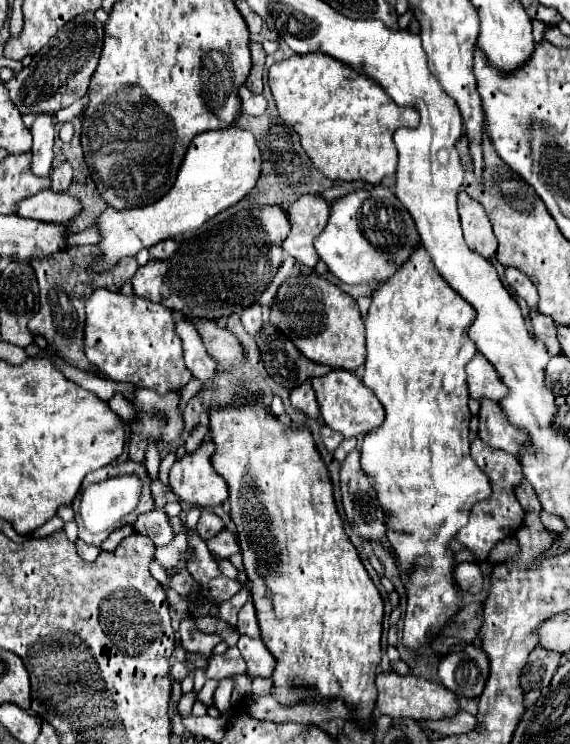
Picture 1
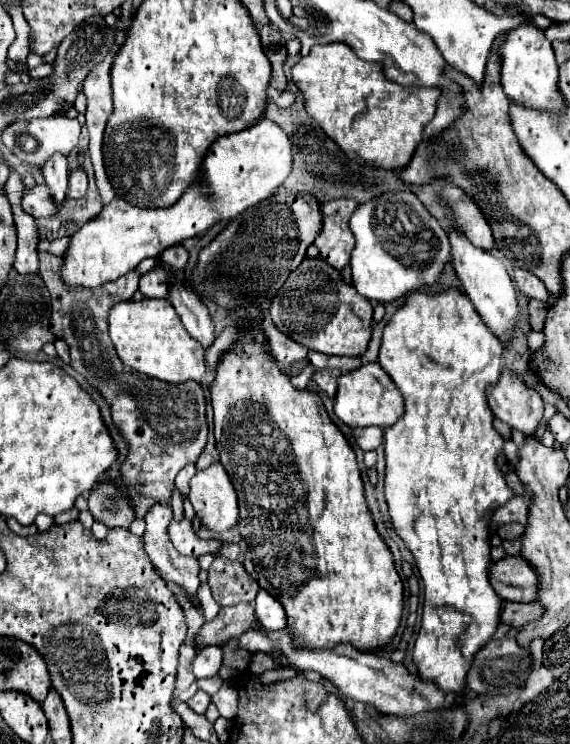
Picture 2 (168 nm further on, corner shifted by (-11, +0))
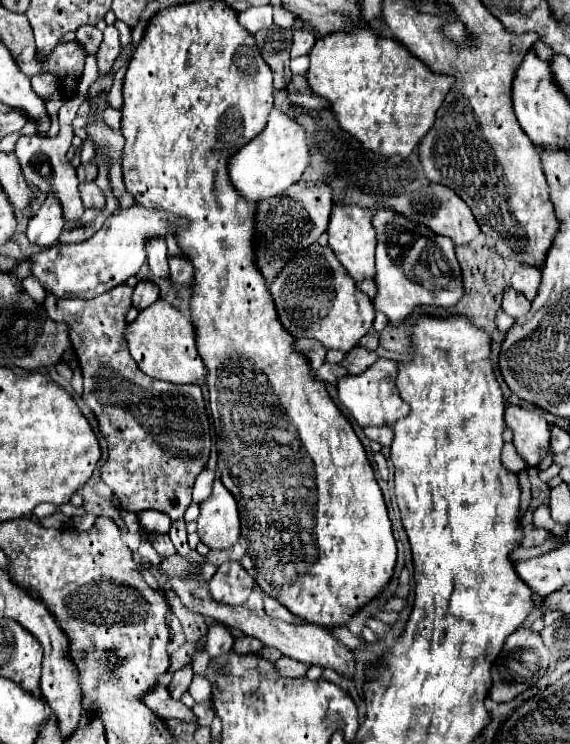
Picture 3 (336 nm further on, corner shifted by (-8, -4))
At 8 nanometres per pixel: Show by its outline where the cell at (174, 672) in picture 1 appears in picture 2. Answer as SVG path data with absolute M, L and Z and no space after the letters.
M209 645L203 649L203 653L199 653L199 657L195 657L193 673L197 679L213 677L219 673L221 663L223 663L223 649L219 645Z

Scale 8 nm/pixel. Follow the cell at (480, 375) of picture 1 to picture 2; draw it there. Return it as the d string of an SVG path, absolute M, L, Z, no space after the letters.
M509 371L487 389L487 401L495 417L521 433L535 433L543 419L543 401L537 391L527 389Z

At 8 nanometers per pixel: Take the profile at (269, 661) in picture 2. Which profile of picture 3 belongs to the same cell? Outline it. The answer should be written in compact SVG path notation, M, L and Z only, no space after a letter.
M280 657L274 661L274 669L280 677L302 677L308 671L308 665L296 665L294 661L288 661L288 657Z

